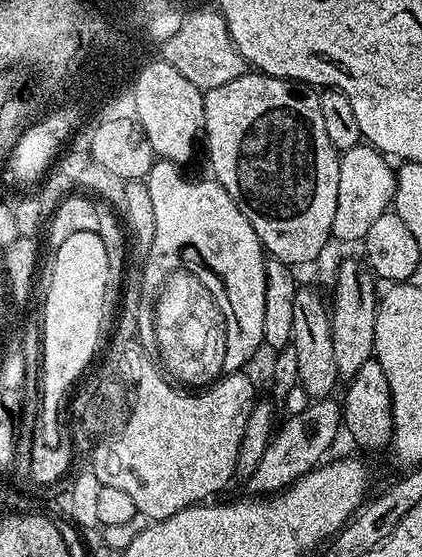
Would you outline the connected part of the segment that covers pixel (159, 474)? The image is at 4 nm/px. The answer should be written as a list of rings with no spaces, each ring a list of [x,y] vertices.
[[[132,338],[127,341],[124,355],[118,358],[121,372],[119,375],[124,384],[136,387],[136,397],[131,397],[125,429],[109,436],[108,440],[92,449],[90,471],[96,475],[101,485],[114,486],[130,494],[136,510],[147,516],[149,521],[155,522],[170,518],[178,514],[178,510],[189,508],[192,504],[215,497],[212,496],[215,492],[222,491],[234,480],[238,442],[242,442],[242,430],[246,430],[246,418],[250,418],[250,410],[258,393],[251,378],[247,376],[247,371],[241,370],[221,375],[211,386],[197,391],[200,392],[197,396],[191,396],[188,393],[191,391],[181,390],[169,383],[162,375],[157,361],[153,357],[152,361],[148,354],[149,349],[141,345],[136,338]]]

